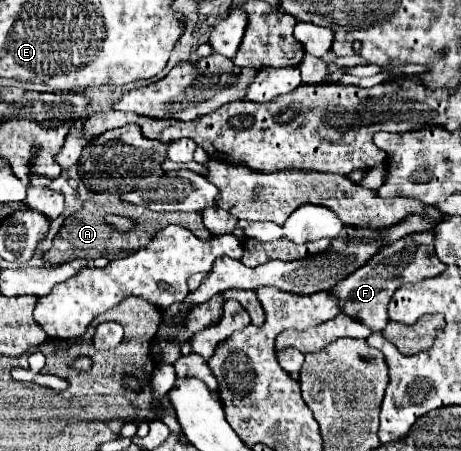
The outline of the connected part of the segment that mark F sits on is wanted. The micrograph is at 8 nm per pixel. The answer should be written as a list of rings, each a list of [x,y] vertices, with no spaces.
[[[417,232],[389,244],[385,250],[375,254],[363,268],[341,280],[331,292],[343,314],[349,314],[349,318],[365,324],[371,332],[381,332],[389,322],[387,306],[393,292],[403,284],[417,284],[425,278],[439,276],[443,270],[445,264],[439,262],[437,254],[433,254],[433,234]]]

